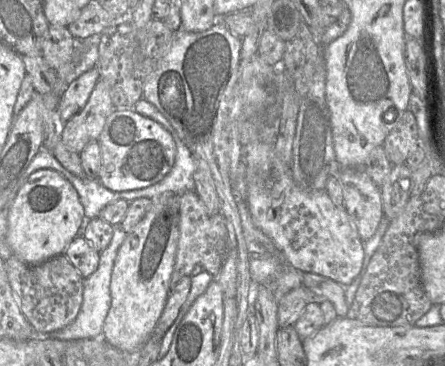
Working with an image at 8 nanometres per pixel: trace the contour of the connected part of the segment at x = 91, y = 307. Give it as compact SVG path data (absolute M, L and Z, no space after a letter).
M113 226L114 233L109 245L100 252L99 264L95 272L93 272L87 278L84 278L83 283L83 300L80 311L76 319L65 328L51 332L47 335L38 335L41 337L49 337L58 340L79 340L79 339L91 339L101 338L104 321L111 307L111 293L110 283L112 277L112 270L114 261L117 256L118 250L125 240L127 233L122 230L120 226Z

